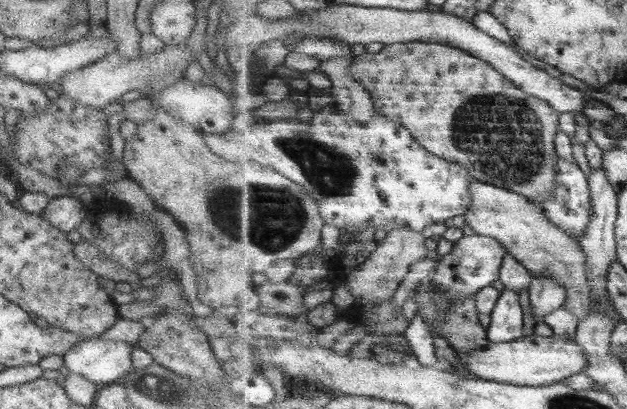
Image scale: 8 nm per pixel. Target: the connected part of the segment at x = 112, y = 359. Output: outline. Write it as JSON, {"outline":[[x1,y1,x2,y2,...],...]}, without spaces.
{"outline":[[93,337,69,348,63,356,64,366,99,387,120,383,134,368,134,349,134,343]]}

